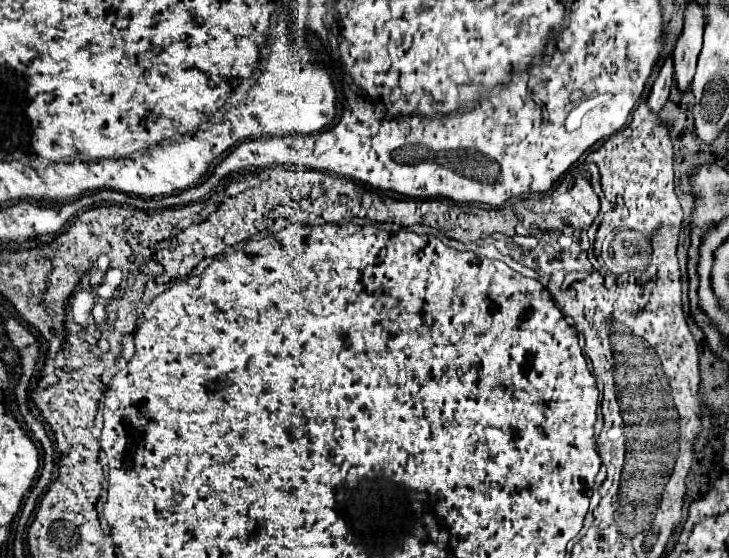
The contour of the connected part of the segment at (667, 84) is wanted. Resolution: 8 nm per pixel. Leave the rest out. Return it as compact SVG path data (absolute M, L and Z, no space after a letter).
M669 54L665 58L665 64L661 66L655 82L653 82L653 88L651 88L651 94L649 94L649 108L653 112L659 112L667 98L669 98L669 90L671 90L671 84L673 84L673 56Z

